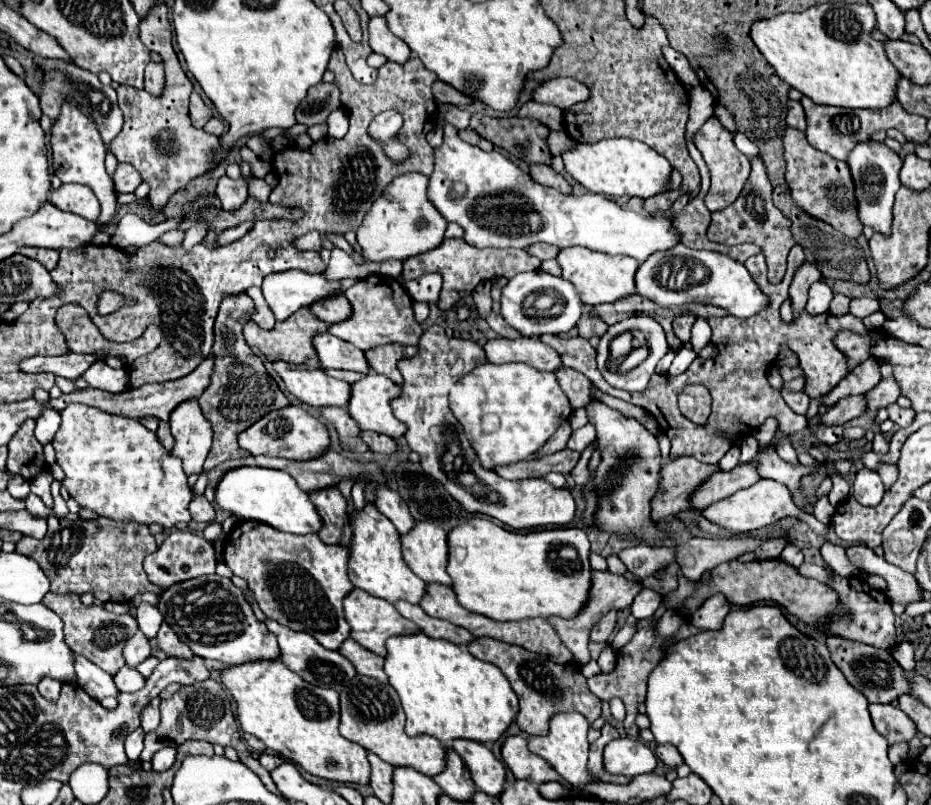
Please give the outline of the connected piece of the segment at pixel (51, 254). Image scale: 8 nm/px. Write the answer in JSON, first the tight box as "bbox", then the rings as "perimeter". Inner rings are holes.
{"bbox":[19,248,59,270],"perimeter":[[[19,248],[19,254],[29,256],[33,260],[39,260],[41,264],[47,266],[47,270],[53,270],[59,260],[59,252],[51,248]]]}

